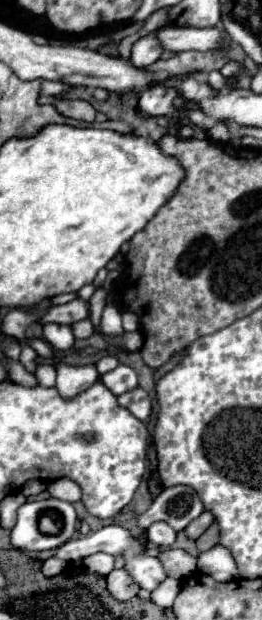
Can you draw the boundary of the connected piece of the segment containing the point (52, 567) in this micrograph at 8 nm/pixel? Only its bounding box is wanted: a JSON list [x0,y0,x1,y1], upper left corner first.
[41,558,67,576]

